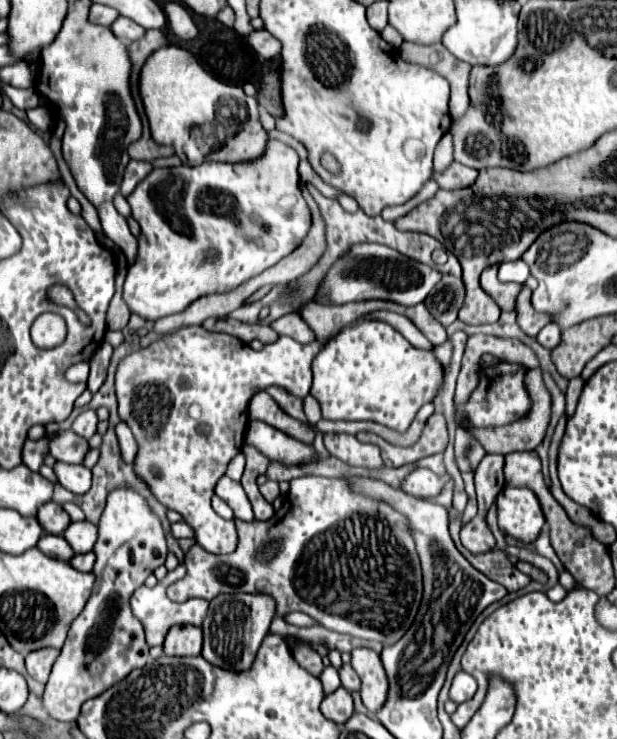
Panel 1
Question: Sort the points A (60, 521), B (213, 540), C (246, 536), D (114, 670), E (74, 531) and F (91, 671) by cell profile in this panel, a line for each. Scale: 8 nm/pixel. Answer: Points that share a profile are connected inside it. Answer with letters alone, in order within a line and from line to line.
A
B
C
D F
E

